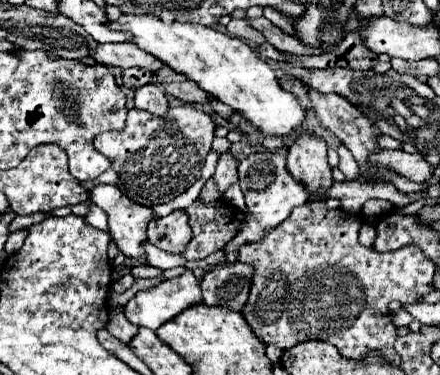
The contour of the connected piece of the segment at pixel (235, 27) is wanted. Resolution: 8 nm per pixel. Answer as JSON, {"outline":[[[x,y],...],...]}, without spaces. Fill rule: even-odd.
{"outline":[[[231,19],[227,23],[227,33],[235,35],[235,37],[241,37],[241,39],[247,39],[247,41],[251,41],[255,45],[261,45],[265,41],[263,33],[255,31],[253,27],[249,27],[246,19]]]}

